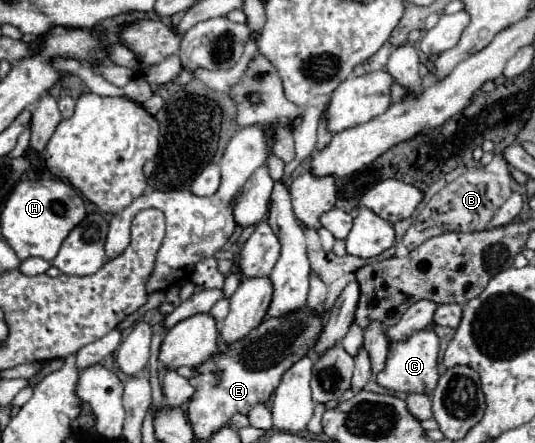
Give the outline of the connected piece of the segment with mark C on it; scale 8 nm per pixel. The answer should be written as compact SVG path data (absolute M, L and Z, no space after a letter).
M423 329L405 337L401 341L389 341L385 369L377 373L377 383L389 391L403 393L431 393L437 385L437 355L439 355L439 335L433 329Z

